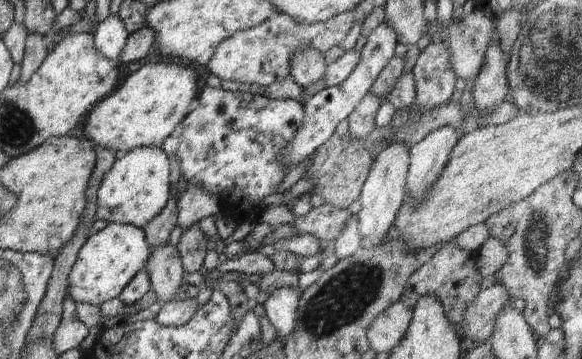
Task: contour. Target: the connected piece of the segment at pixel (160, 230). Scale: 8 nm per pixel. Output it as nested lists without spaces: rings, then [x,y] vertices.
[[[175,190],[170,191],[170,199],[166,203],[166,207],[142,228],[146,233],[146,239],[151,246],[151,251],[160,245],[168,245],[170,243],[170,235],[177,225],[177,199],[174,197]]]

